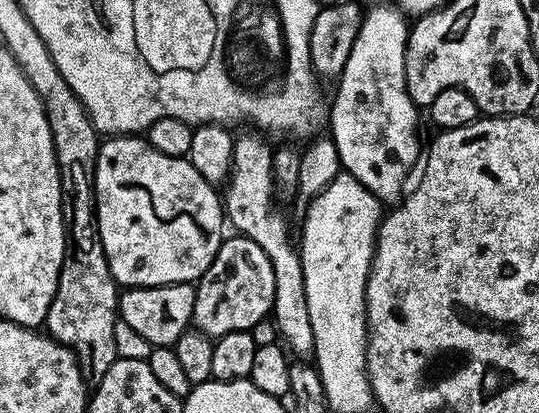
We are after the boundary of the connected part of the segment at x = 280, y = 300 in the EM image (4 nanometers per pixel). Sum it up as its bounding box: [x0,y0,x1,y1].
[222,132,315,359]

